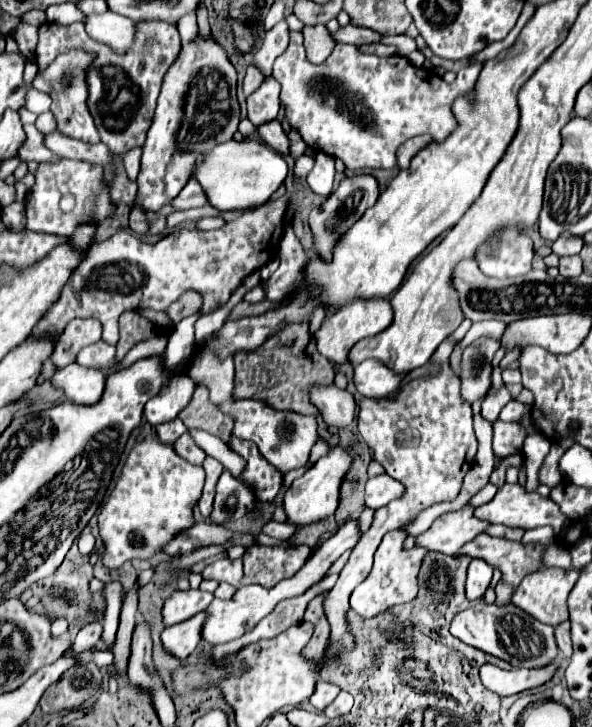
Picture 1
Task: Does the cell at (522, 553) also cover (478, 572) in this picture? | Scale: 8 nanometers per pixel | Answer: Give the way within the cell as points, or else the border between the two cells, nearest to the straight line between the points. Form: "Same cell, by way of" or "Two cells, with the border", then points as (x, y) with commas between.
Two cells, with the border (472, 558), (482, 558), (483, 560), (486, 560), (489, 564), (491, 564), (491, 566), (494, 569)

